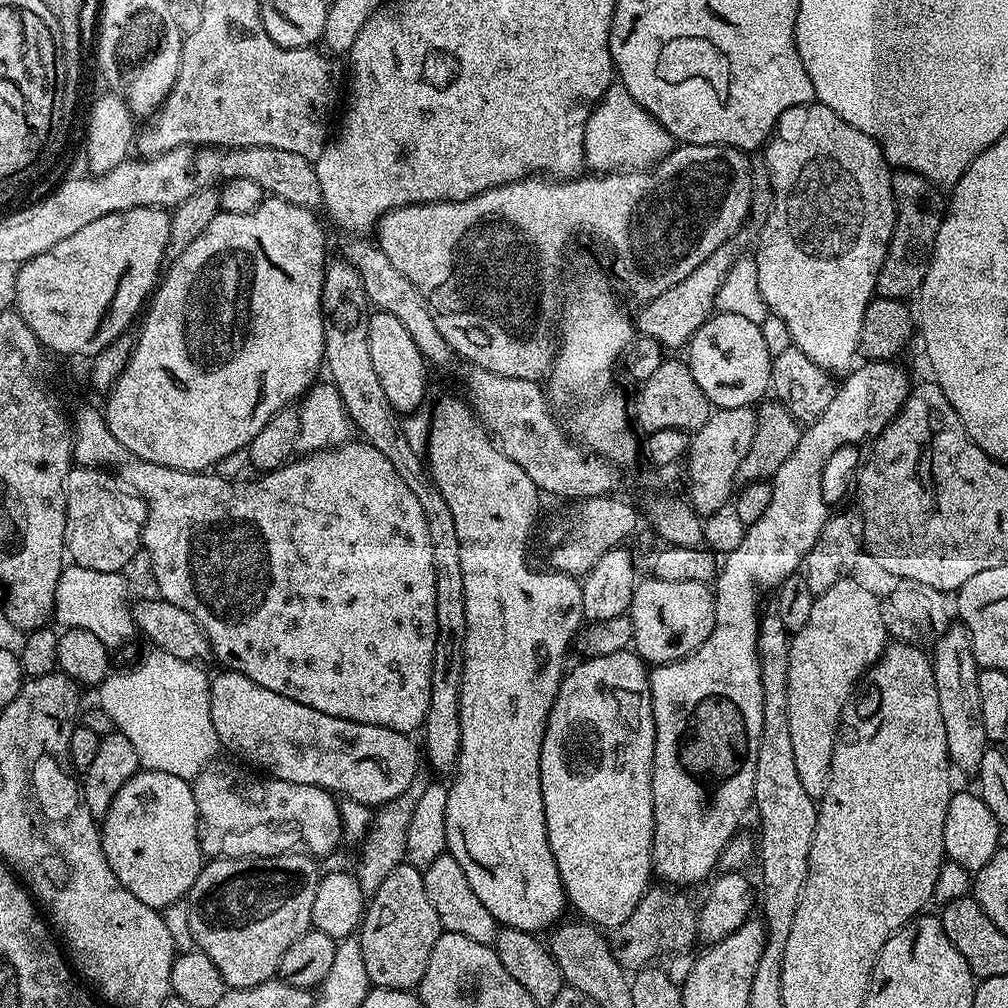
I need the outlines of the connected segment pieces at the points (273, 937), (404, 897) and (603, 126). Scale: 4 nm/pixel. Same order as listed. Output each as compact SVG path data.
M307 851L284 852L271 856L212 858L201 867L198 878L188 891L192 943L218 966L228 988L249 988L273 979L279 973L282 954L312 928L310 909L322 875L317 861Z
M407 862L394 866L367 901L358 929L369 985L399 992L415 989L426 974L430 950L434 950L434 942L438 942L441 931L438 910L430 906L426 894L423 871Z
M613 82L604 91L604 97L592 109L584 131L584 162L593 173L618 172L653 168L662 158L671 154L674 147L672 135L630 98L630 90Z

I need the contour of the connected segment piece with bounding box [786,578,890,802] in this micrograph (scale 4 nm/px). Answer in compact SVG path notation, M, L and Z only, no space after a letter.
M856 578L839 580L834 582L834 586L830 586L830 590L826 590L826 594L813 599L813 609L806 626L791 637L786 694L786 706L790 706L790 743L794 746L794 766L798 770L802 787L817 802L826 794L830 782L832 751L836 729L840 727L840 713L849 707L857 691L858 681L872 665L879 662L880 655L890 640L890 635L884 628L880 604L881 597L875 596L866 585L859 584Z

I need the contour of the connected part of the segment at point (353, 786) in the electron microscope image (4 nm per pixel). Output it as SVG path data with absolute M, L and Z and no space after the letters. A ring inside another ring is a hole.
M220 670L217 676L211 677L208 693L210 722L214 722L214 734L218 734L221 749L225 753L233 752L237 761L274 780L318 786L356 803L383 806L398 798L418 778L418 744L412 741L409 733L322 714L322 710L314 710L314 706L302 706L302 702L294 702L294 698L286 698L282 694L274 694L274 690L266 690L266 686L258 686L258 682L254 682L254 678L246 678L246 674L227 670Z

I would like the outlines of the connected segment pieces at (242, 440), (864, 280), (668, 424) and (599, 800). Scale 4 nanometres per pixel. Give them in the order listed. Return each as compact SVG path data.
M266 198L250 214L220 211L214 222L210 222L210 226L206 226L206 230L202 230L202 234L198 234L198 238L194 238L194 242L190 242L190 246L186 246L186 250L182 250L182 254L171 261L172 265L167 265L143 313L142 323L139 325L140 337L135 337L132 357L128 359L123 374L107 393L108 405L103 405L102 408L104 420L110 426L110 434L114 434L114 438L118 438L118 442L122 442L126 450L130 450L140 460L154 462L158 466L170 466L183 472L206 472L215 469L220 460L226 458L226 454L245 451L258 430L262 430L262 426L266 426L270 418L278 414L278 410L289 407L308 392L319 377L316 375L319 372L321 375L324 362L322 284L324 265L330 256L324 245L324 228L316 216L319 215L311 208L294 206L294 202L275 198Z
M819 102L794 106L783 112L768 138L762 155L768 162L768 170L772 174L772 196L770 195L768 221L760 231L758 243L754 248L760 296L766 302L769 313L782 318L782 322L786 322L786 330L790 330L790 338L795 348L802 350L822 370L833 374L847 373L853 367L852 359L857 359L860 351L862 322L866 318L866 306L876 296L876 279L882 270L894 234L896 199L892 193L893 169L877 140L870 138L870 134L862 134L862 130L850 126L850 122L842 122L842 118L838 118L838 114L834 114L834 110L830 110Z
M664 359L658 370L654 370L650 378L643 380L639 388L636 412L634 408L634 424L644 434L658 430L682 430L691 434L702 430L702 426L706 426L706 422L712 417L714 406L706 398L706 394L702 394L702 386L694 382L694 374L690 374L683 359Z
M635 651L590 656L560 682L546 734L542 738L540 777L546 810L548 844L552 847L558 874L564 883L567 903L581 912L587 923L611 930L622 926L644 897L653 879L654 802L654 710L648 681L650 672Z

